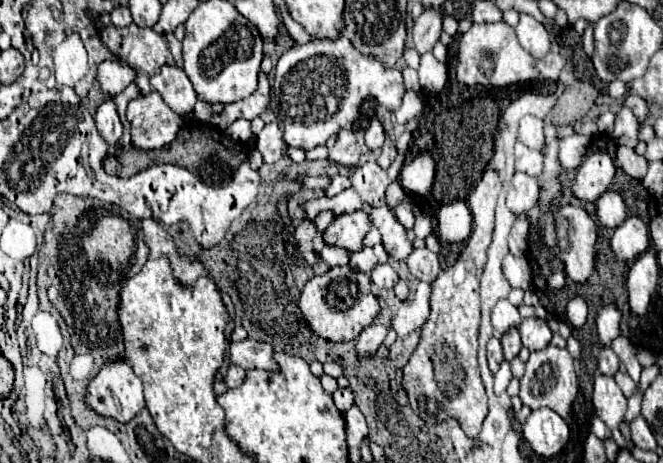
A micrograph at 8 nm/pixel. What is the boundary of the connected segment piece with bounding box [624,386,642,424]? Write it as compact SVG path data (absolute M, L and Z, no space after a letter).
M636 386L636 392L628 398L628 410L626 410L626 416L624 416L626 424L630 424L636 416L640 416L640 400L642 400L642 392Z

